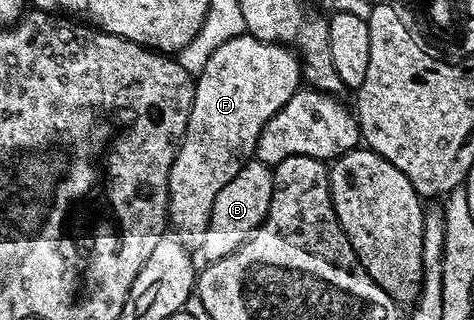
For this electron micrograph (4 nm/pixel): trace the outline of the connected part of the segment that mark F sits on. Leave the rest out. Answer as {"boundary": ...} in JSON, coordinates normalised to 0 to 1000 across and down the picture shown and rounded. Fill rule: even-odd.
{"boundary":[[[523,109],[470,134],[445,172],[432,219],[414,231],[395,409],[373,463],[357,550],[354,700],[363,713],[367,703],[384,744],[416,747],[432,725],[445,647],[454,647],[454,609],[540,481],[546,409],[627,291],[637,253],[635,194],[620,156]]]}

